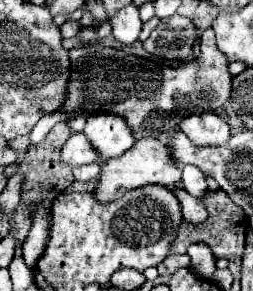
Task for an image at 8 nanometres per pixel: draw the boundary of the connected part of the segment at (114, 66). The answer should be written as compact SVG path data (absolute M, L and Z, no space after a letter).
M207 28L201 36L201 58L183 62L177 68L169 68L165 62L139 58L101 44L71 48L69 60L71 70L65 98L67 102L57 110L63 114L63 122L89 118L93 114L115 114L127 122L135 140L157 138L161 142L169 142L169 138L179 132L179 124L187 112L205 110L209 106L215 108L217 90L221 108L231 94L233 76L227 70L229 60L223 56L223 52L219 52L213 28Z

